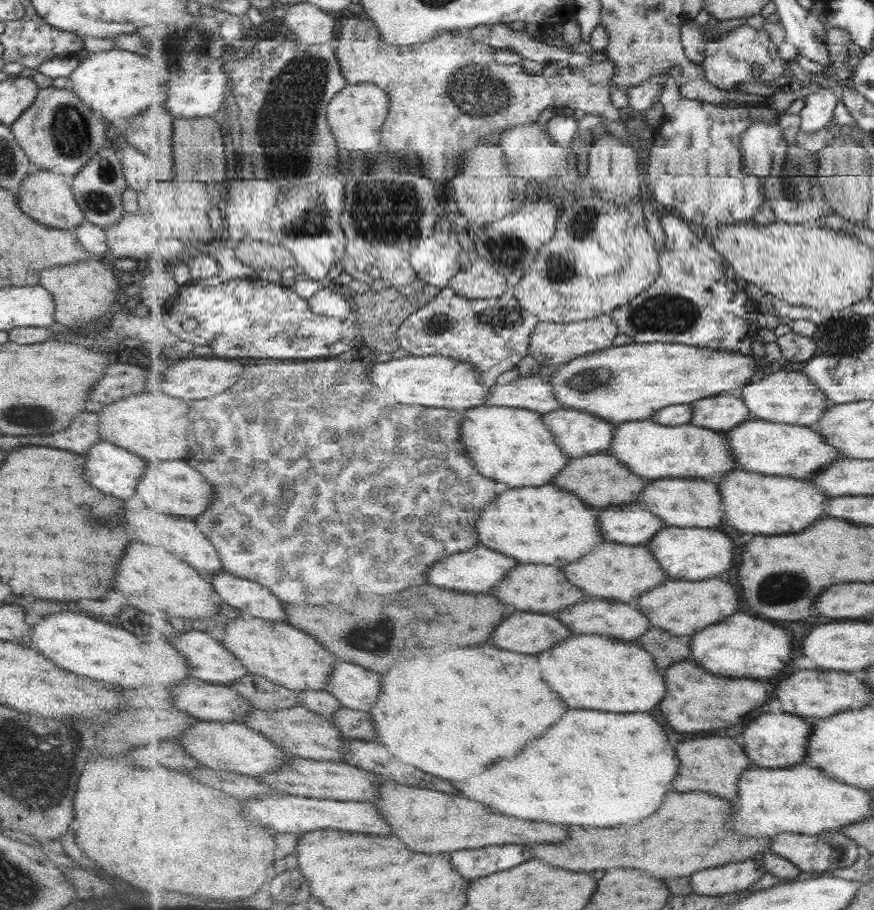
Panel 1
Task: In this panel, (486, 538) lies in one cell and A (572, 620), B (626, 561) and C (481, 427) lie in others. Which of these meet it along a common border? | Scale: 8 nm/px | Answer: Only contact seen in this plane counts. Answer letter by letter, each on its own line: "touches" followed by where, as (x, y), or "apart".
A: apart
B: touches (584, 556)
C: touches (525, 486)

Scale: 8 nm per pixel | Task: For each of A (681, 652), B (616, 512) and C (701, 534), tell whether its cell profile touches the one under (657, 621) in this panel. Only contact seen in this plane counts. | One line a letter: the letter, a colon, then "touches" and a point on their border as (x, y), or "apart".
A: touches (669, 632)
B: apart
C: touches (693, 580)

